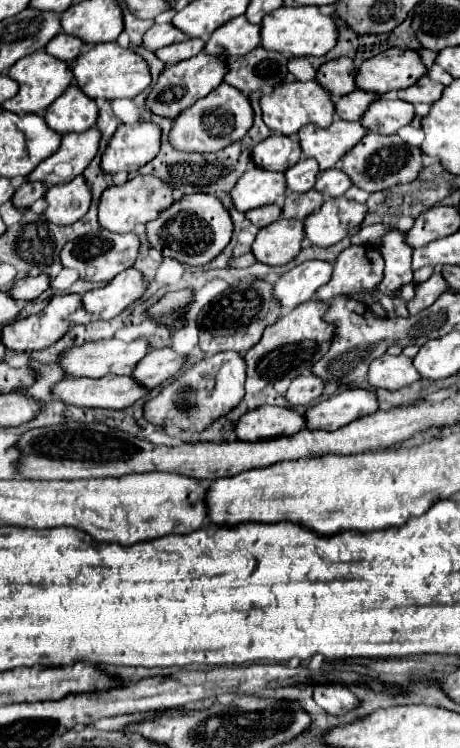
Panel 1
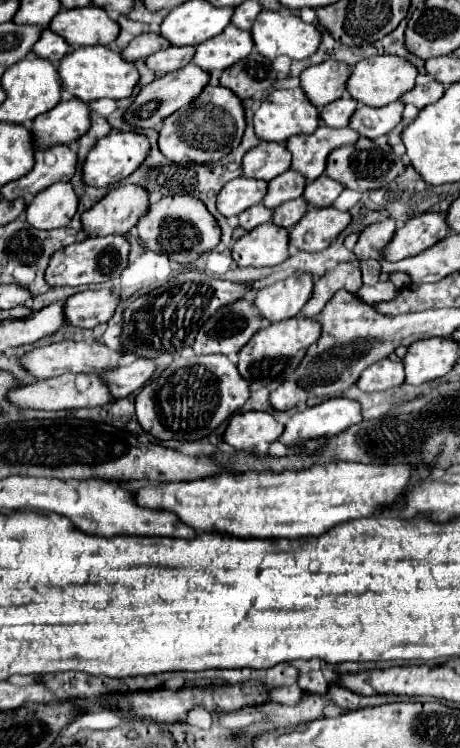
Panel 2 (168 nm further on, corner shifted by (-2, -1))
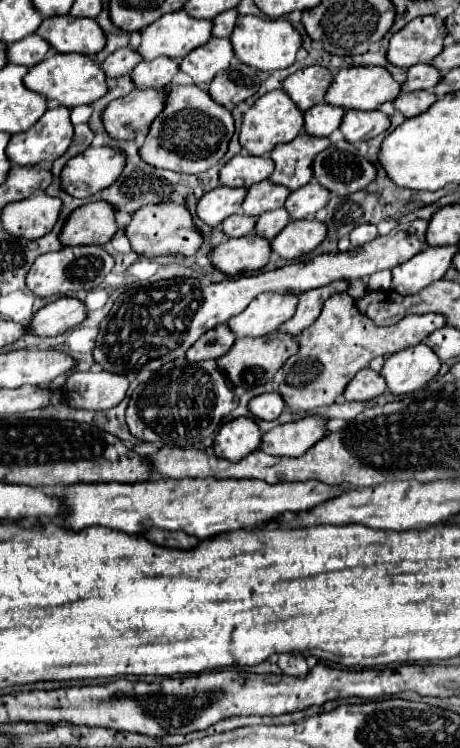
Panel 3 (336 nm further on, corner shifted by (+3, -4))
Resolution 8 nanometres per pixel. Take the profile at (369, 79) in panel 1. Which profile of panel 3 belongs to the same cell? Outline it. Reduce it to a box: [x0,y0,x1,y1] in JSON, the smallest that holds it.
[324,67,400,111]

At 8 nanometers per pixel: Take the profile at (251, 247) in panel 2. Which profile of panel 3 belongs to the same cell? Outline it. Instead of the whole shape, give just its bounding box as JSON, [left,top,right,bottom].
[210,233,270,275]

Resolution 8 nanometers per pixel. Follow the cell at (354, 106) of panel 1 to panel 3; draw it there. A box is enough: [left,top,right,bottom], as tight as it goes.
[304,103,344,137]

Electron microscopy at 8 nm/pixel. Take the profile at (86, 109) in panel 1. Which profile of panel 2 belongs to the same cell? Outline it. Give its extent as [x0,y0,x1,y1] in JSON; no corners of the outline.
[33,100,91,148]

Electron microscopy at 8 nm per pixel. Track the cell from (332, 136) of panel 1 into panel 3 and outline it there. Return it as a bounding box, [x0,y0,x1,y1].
[268,133,330,191]

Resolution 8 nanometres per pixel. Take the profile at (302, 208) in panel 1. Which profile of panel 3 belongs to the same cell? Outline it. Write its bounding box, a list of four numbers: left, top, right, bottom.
[254,209,288,241]

